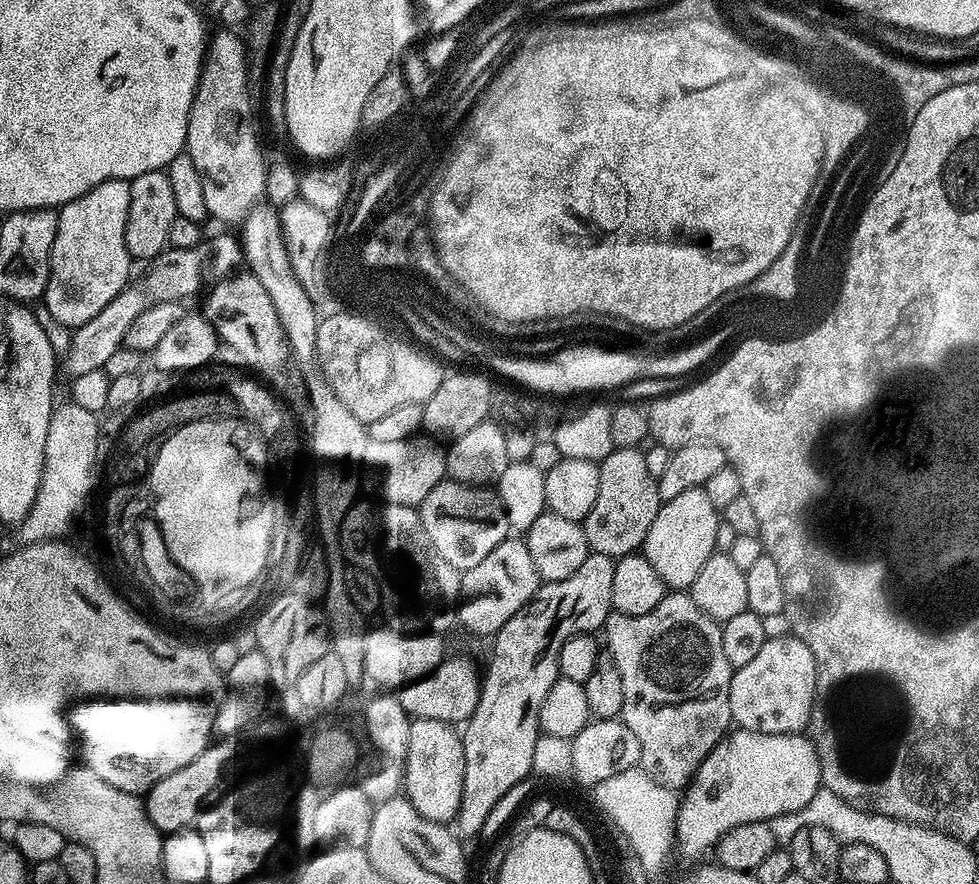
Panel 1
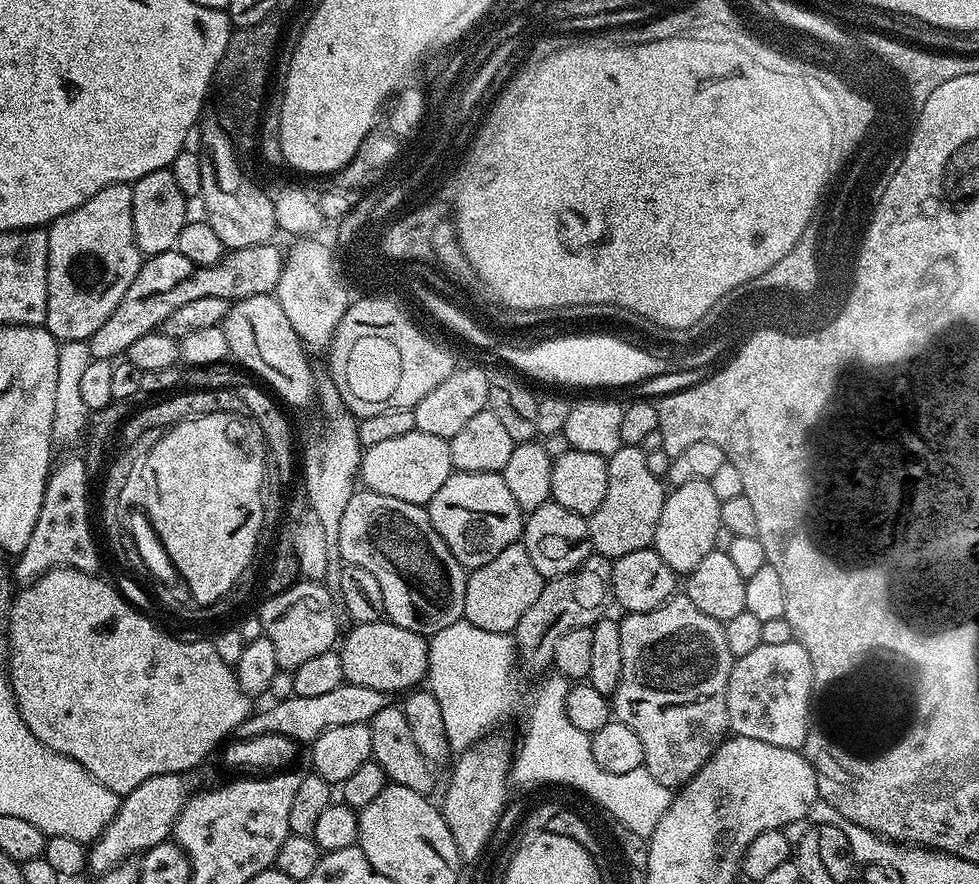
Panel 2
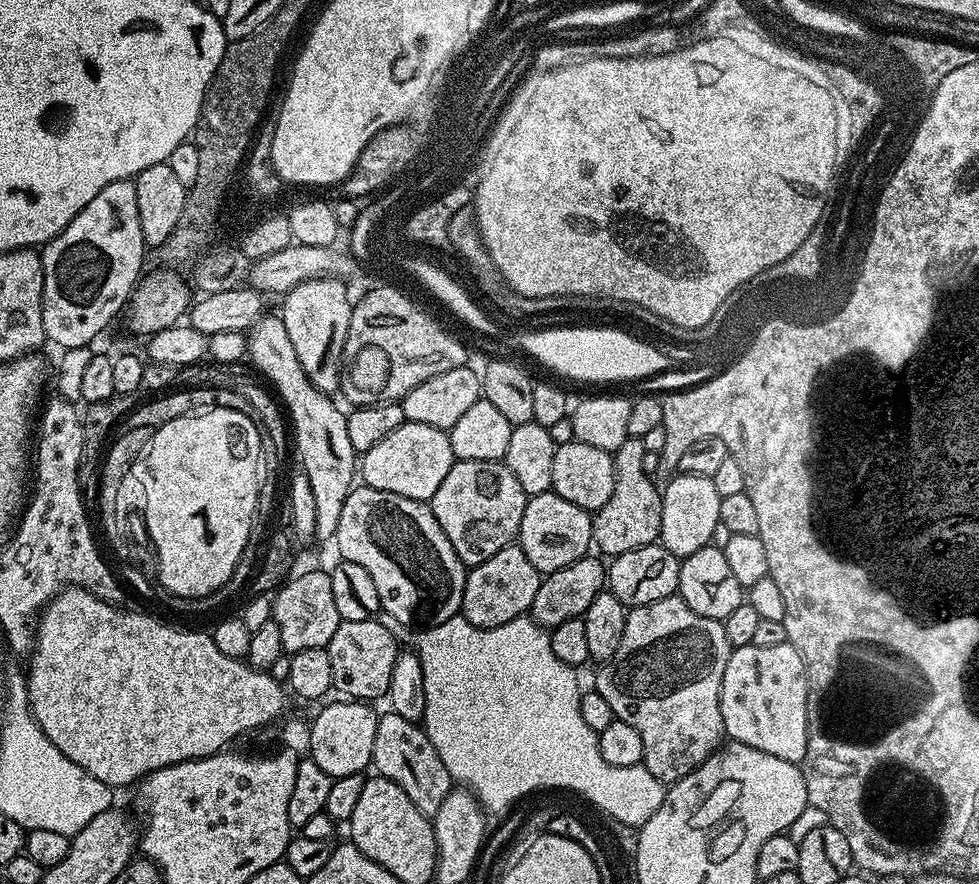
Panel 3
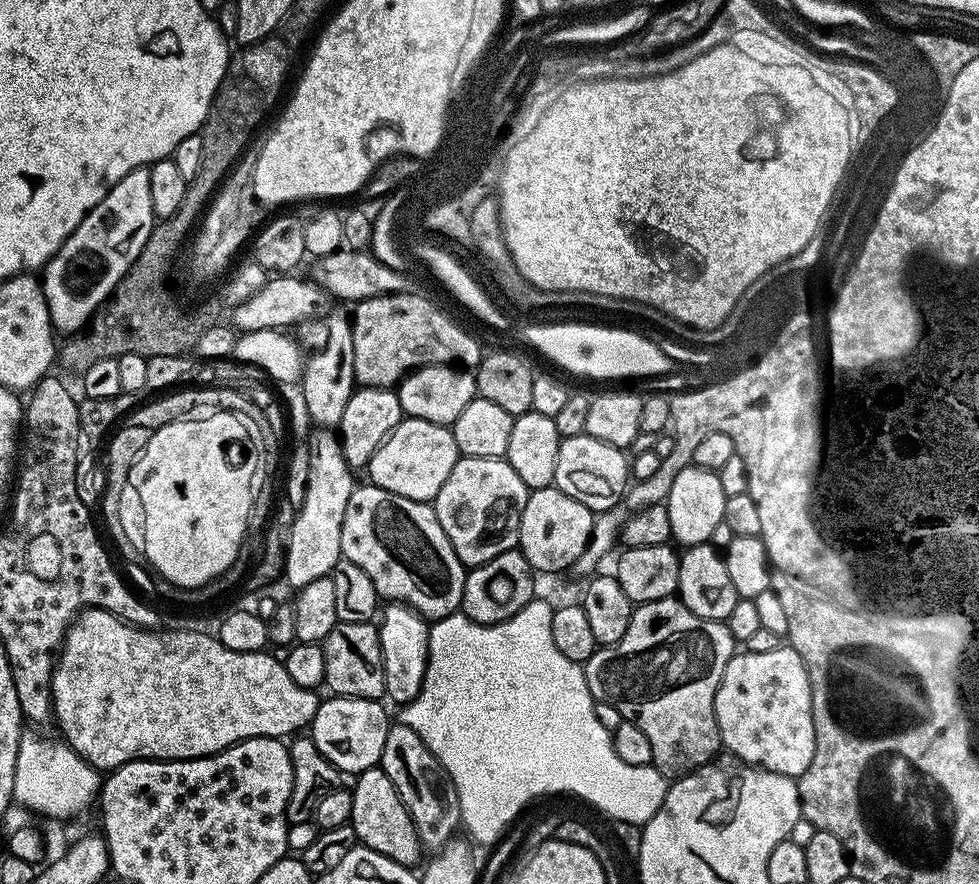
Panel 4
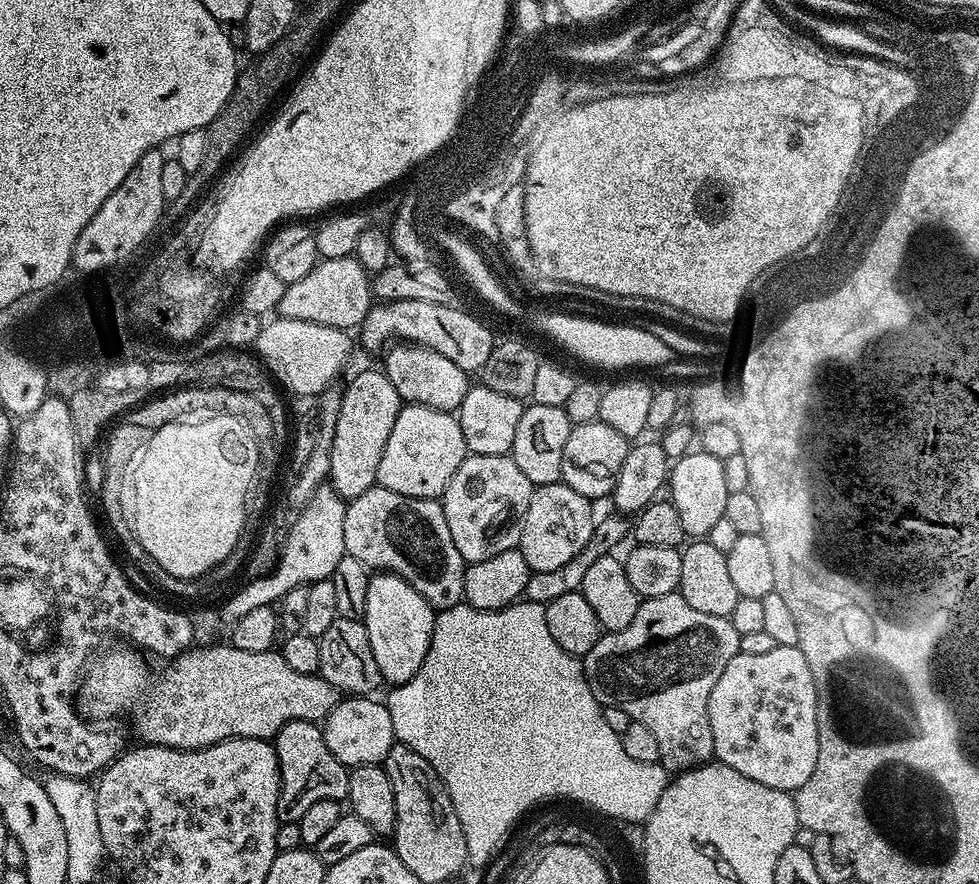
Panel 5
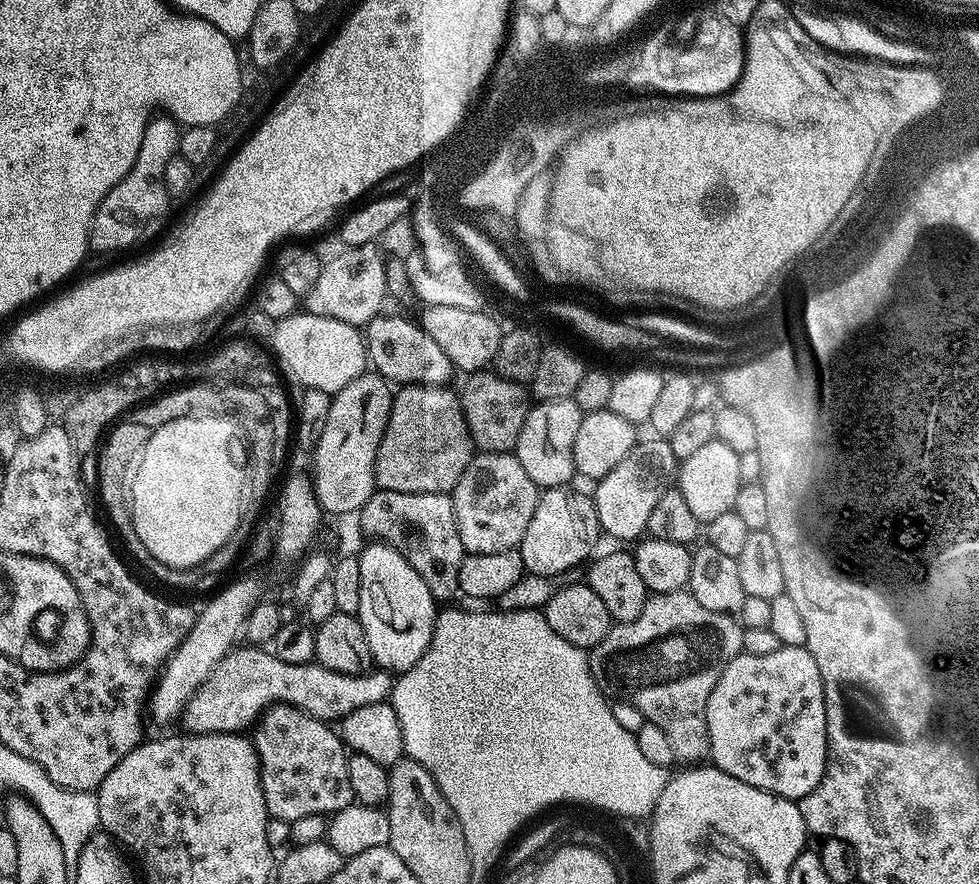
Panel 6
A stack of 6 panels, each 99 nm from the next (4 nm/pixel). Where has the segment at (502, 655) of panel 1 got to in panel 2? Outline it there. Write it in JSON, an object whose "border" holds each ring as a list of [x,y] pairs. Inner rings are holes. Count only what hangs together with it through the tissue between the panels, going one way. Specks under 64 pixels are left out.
{"border":[[[589,554],[574,571],[568,572],[564,576],[558,576],[549,579],[545,583],[542,594],[538,594],[538,598],[534,602],[534,606],[530,606],[530,610],[526,610],[526,614],[522,614],[522,622],[518,622],[514,639],[516,642],[516,655],[519,663],[524,664],[534,671],[543,673],[545,669],[552,663],[552,655],[554,654],[554,642],[558,642],[558,638],[562,638],[562,634],[566,634],[566,630],[578,630],[579,628],[591,628],[593,624],[597,624],[599,620],[605,619],[608,604],[613,603],[612,599],[612,561],[607,560],[604,556]],[[489,734],[466,751],[455,757],[452,777],[448,780],[448,789],[444,792],[442,811],[450,834],[454,834],[454,846],[458,846],[461,861],[476,860],[488,848],[500,819],[504,816],[504,807],[508,804],[508,784],[514,759],[514,744],[504,736]]]}

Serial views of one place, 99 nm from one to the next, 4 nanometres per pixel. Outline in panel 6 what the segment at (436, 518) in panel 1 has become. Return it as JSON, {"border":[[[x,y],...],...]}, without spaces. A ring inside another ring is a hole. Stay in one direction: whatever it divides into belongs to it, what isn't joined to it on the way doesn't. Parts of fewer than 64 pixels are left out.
{"border":[[[480,452],[473,455],[450,495],[465,553],[498,554],[519,549],[522,534],[534,518],[538,489],[512,452]]]}

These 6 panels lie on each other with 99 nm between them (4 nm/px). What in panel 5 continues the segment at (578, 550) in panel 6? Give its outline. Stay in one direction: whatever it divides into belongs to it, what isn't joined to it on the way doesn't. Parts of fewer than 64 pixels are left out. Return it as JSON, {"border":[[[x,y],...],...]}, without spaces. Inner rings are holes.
{"border":[[[557,482],[539,485],[530,498],[518,545],[528,567],[533,572],[541,572],[566,566],[566,562],[570,562],[570,558],[574,558],[574,554],[581,552],[586,542],[590,542],[592,532],[596,529],[592,508],[593,501],[578,494],[578,490],[570,490],[568,484]]]}

